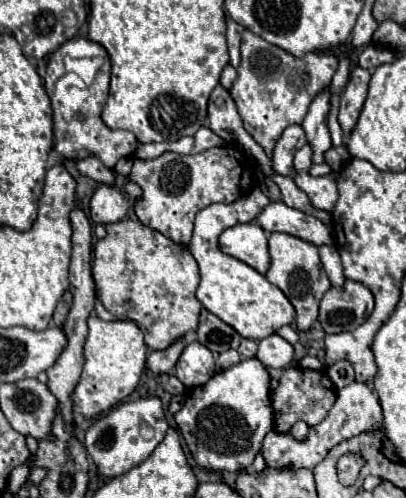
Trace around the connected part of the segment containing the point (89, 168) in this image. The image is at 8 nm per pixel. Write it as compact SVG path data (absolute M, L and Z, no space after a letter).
M89 155L87 159L73 159L75 161L75 167L79 169L81 175L87 175L95 181L101 181L101 183L113 183L115 181L115 175L111 169L103 167L103 163L99 163L99 159L95 159L93 155Z

